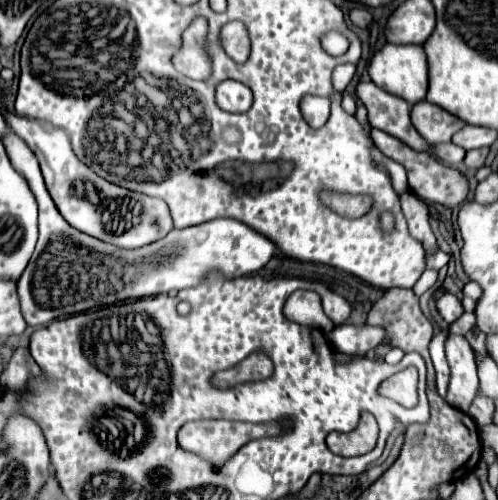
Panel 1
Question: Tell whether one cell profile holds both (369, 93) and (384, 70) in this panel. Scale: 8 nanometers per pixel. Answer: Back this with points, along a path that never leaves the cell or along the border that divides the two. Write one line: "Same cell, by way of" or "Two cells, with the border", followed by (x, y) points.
Two cells, with the border (369, 80), (373, 81), (379, 88), (383, 88), (383, 90), (395, 96), (400, 96), (412, 105)

